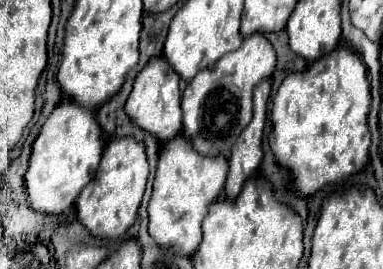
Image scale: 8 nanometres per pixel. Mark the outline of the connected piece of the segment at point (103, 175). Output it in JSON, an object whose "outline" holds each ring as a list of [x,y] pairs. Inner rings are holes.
{"outline":[[[131,137],[111,139],[103,151],[103,159],[95,179],[83,189],[83,193],[77,199],[77,219],[87,227],[87,231],[93,237],[119,239],[137,219],[137,209],[145,193],[147,177],[149,165],[143,143]]]}

